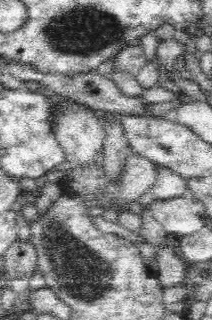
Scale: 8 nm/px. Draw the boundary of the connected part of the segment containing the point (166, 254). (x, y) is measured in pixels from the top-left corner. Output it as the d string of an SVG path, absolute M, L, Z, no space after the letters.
M171 237L166 247L157 250L155 260L158 262L158 272L155 275L163 289L181 285L189 265L180 258L174 238Z

